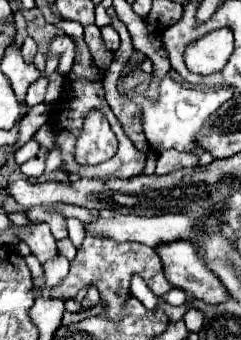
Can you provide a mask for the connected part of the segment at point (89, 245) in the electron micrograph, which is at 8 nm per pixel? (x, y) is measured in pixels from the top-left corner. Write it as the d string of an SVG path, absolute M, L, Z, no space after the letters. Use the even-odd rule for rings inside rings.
M86 232L82 246L78 248L76 258L72 260L72 268L70 268L68 276L52 290L50 298L70 300L80 290L96 286L100 290L100 298L104 304L102 316L112 320L112 322L118 322L118 320L122 320L126 300L132 296L130 280L134 274L138 274L156 296L162 296L172 288L172 284L166 280L166 276L162 272L162 262L160 262L154 248L148 248L148 246L136 244L136 242L116 242L116 240L108 240L104 236Z

